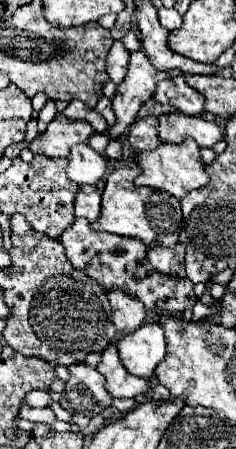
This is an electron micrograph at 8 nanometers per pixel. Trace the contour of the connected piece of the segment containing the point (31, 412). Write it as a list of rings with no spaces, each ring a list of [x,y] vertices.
[[[22,405],[20,409],[20,417],[22,419],[28,419],[28,421],[40,421],[40,423],[46,423],[46,425],[52,425],[56,423],[56,415],[52,409],[48,407],[42,407],[42,409],[34,409],[34,407],[28,407],[28,405]]]

